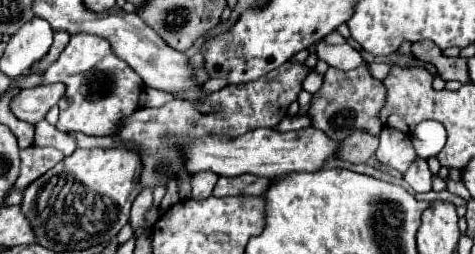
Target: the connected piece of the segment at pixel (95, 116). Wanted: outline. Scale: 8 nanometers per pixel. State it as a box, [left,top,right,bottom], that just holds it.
[43,34,144,136]

